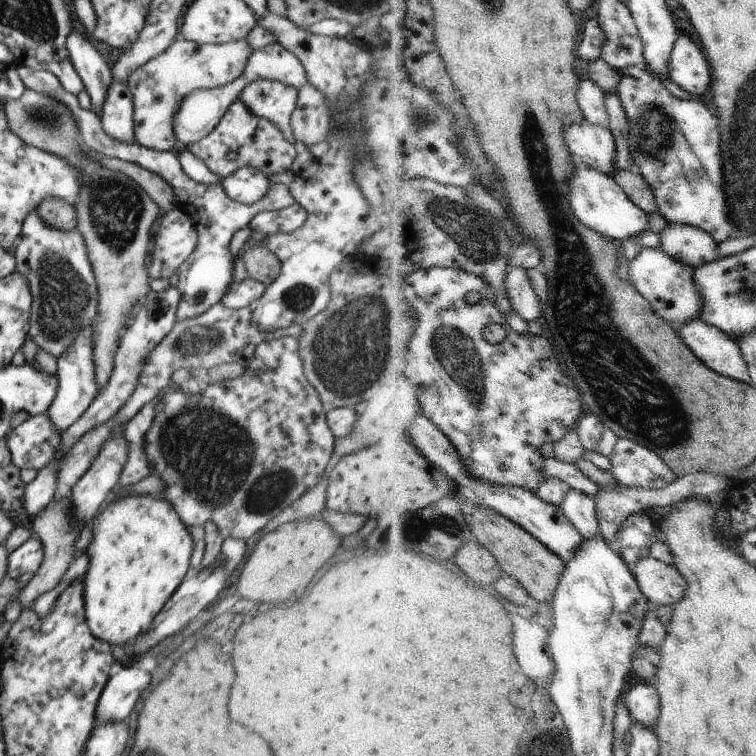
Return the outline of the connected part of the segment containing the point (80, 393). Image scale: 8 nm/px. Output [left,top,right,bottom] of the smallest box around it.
[48,324,100,434]

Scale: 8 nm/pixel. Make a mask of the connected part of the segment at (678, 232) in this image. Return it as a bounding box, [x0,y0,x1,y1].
[662,223,721,268]

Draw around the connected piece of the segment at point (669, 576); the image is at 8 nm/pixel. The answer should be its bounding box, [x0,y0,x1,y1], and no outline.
[632,558,688,606]

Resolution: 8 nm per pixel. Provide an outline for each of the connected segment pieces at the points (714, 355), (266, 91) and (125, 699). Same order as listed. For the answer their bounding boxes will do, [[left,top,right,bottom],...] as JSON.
[[681,319,754,384],[240,80,310,153],[96,665,152,726]]

